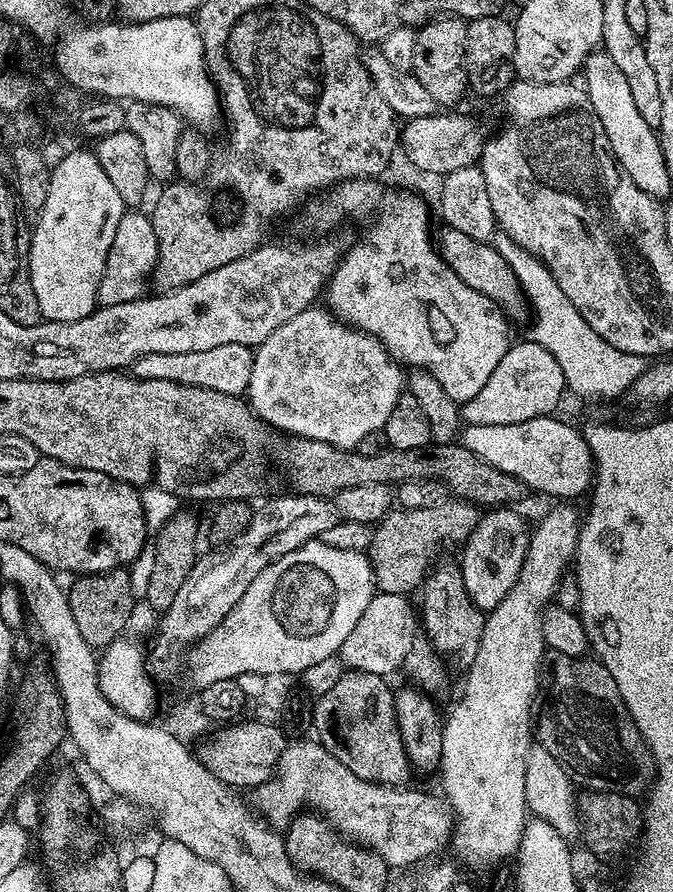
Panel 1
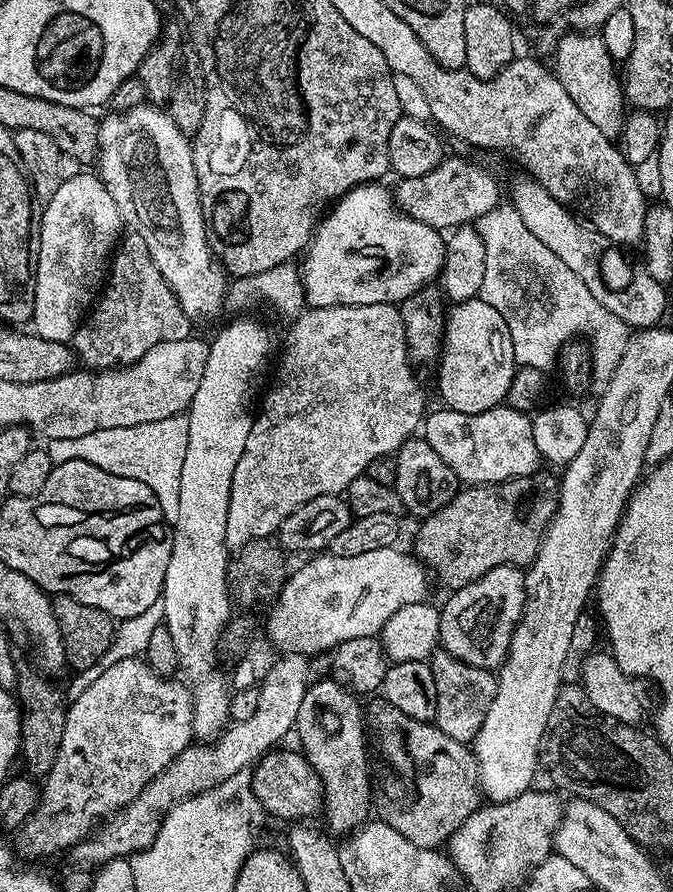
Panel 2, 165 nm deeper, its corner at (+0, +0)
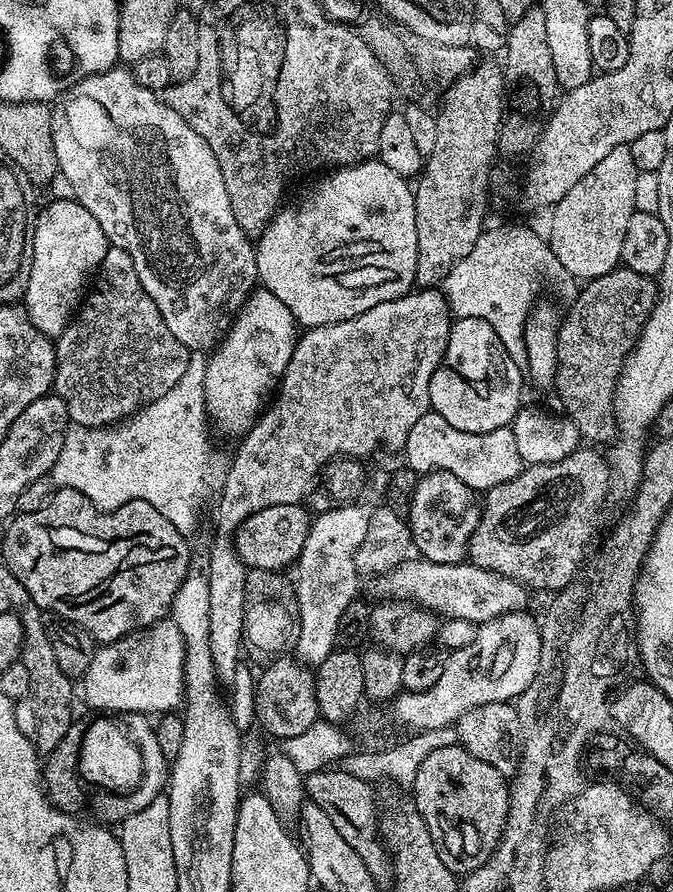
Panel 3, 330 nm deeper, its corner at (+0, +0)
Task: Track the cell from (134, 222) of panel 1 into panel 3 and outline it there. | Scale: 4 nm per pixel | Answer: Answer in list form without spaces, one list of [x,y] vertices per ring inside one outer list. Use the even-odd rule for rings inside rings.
[[[109,247],[106,258],[102,258],[99,269],[95,273],[95,280],[96,285],[93,288],[91,285],[86,299],[81,303],[68,329],[61,336],[55,337],[54,340],[56,346],[56,382],[54,392],[55,395],[62,397],[66,402],[69,421],[73,425],[82,428],[106,428],[113,424],[118,424],[120,421],[128,419],[129,416],[136,415],[147,404],[162,398],[162,394],[167,394],[178,383],[178,378],[182,378],[182,374],[186,374],[186,366],[188,365],[188,357],[190,355],[190,349],[182,346],[182,342],[178,342],[178,338],[174,338],[174,334],[170,334],[170,326],[166,326],[166,318],[160,312],[160,308],[154,302],[154,298],[150,298],[150,294],[146,294],[144,284],[138,278],[138,270],[134,270],[134,262],[130,258],[130,254],[126,254],[126,250]]]

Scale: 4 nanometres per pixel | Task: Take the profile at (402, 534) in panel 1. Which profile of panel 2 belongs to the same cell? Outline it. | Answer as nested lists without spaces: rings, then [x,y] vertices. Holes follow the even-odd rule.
[[[547,470],[501,484],[461,487],[449,504],[419,521],[415,559],[448,590],[474,582],[503,564],[527,566],[536,557],[544,531],[556,513],[557,499],[557,477]]]

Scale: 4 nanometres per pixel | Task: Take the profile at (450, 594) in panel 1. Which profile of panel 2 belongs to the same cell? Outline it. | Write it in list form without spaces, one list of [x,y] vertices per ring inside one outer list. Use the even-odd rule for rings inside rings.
[[[437,650],[432,653],[430,663],[434,670],[434,690],[436,691],[436,710],[434,723],[450,738],[460,744],[475,741],[476,729],[483,720],[488,703],[496,694],[497,677],[484,668],[472,668],[464,664],[448,650]]]

